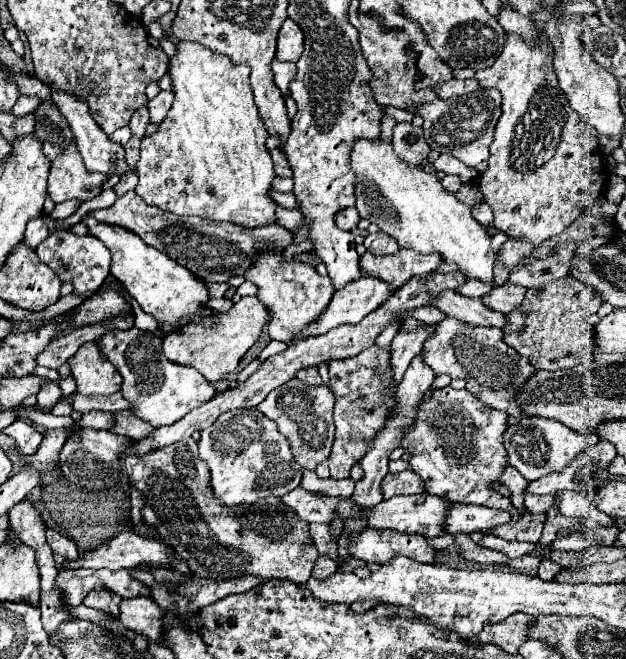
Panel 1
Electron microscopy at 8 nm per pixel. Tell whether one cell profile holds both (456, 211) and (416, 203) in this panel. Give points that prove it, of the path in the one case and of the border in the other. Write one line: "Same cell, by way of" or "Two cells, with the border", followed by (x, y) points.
Same cell, by way of (437, 207)

